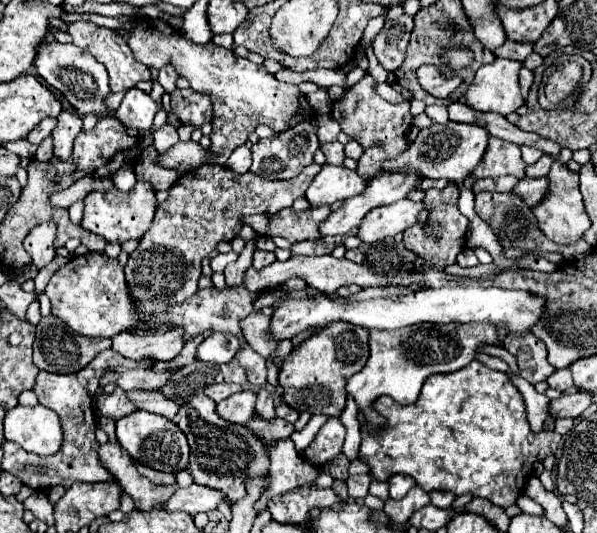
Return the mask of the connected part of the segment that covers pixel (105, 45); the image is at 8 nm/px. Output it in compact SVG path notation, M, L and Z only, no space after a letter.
M77 21L77 23L69 25L69 35L73 37L73 43L75 43L77 47L81 47L83 51L89 51L99 63L103 63L103 65L107 67L109 87L111 87L113 93L117 93L117 91L127 91L127 89L135 87L135 83L139 83L139 81L149 81L149 79L151 79L149 69L133 57L133 53L129 51L127 43L123 41L123 37L119 37L119 35L113 33L111 29L97 27L97 25L87 23L87 21Z

